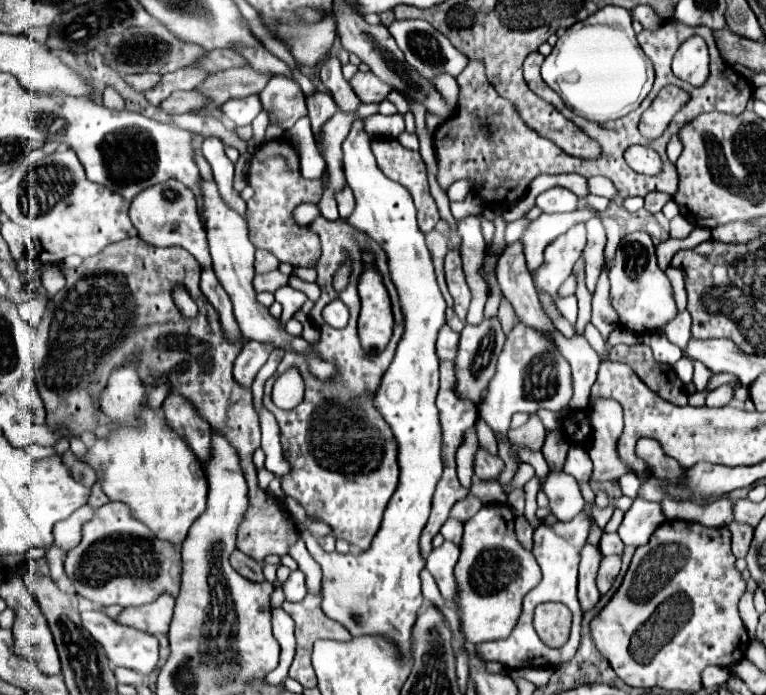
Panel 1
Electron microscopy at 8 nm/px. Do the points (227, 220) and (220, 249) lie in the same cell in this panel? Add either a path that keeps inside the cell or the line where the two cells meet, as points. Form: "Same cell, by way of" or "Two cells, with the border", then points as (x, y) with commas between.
Same cell, by way of (231, 235)

